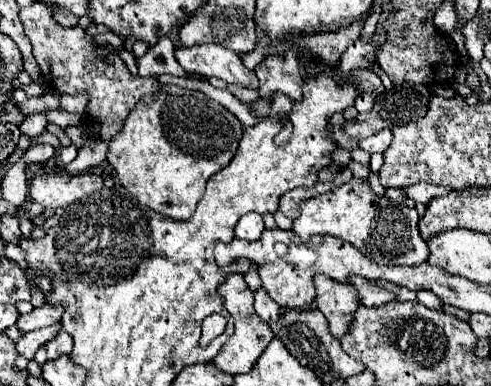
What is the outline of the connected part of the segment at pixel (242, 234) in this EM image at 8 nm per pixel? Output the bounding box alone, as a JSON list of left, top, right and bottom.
[235,213,263,241]

